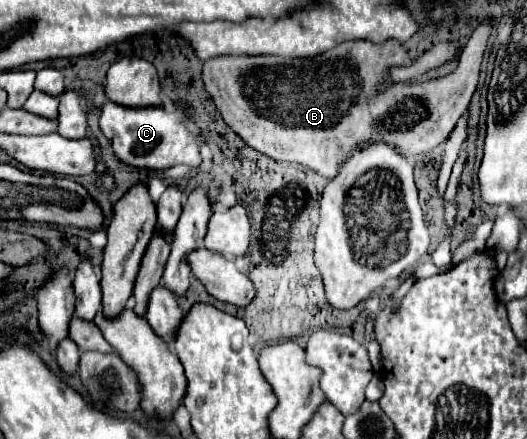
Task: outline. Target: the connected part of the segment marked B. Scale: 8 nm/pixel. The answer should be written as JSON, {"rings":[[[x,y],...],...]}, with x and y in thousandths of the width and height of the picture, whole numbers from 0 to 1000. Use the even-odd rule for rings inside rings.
{"rings":[[[917,46],[901,64],[860,169],[806,187],[738,196],[723,214],[715,214],[715,196],[723,191],[723,178],[731,178],[731,159],[738,150],[772,150],[780,141],[772,114],[753,91],[731,91],[723,100],[708,100],[700,91],[658,91],[594,132],[526,132],[503,123],[408,128],[385,141],[385,187],[427,282],[442,292],[442,301],[450,301],[476,337],[522,364],[564,369],[594,383],[617,405],[632,405],[647,378],[647,364],[662,360],[670,337],[689,319],[746,323],[776,364],[841,328],[871,264],[890,246],[932,73],[932,46]]]}

